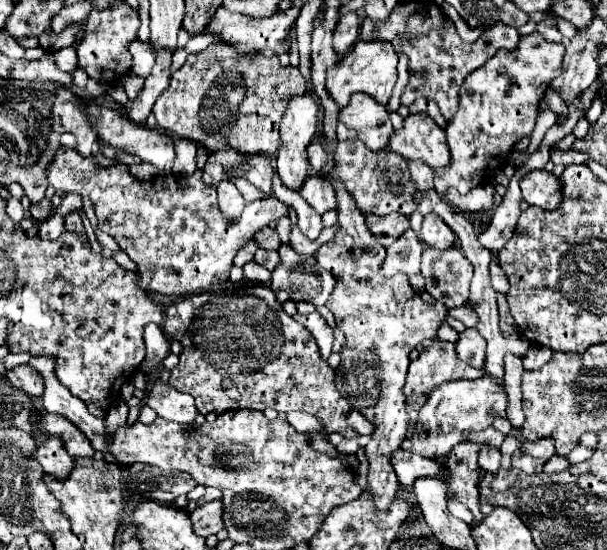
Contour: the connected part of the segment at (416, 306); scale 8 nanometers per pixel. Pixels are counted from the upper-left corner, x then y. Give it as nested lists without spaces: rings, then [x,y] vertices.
[[[330,179],[330,183],[338,197],[340,229],[330,243],[316,251],[316,261],[338,279],[326,303],[336,317],[336,325],[346,335],[346,345],[340,353],[342,363],[336,367],[336,387],[342,395],[346,395],[352,407],[376,425],[376,431],[366,445],[370,461],[368,491],[376,495],[376,507],[386,509],[400,489],[390,455],[400,449],[408,427],[408,413],[402,395],[410,365],[408,355],[418,343],[426,341],[426,337],[436,335],[442,319],[448,315],[448,309],[442,303],[424,303],[408,281],[386,281],[380,275],[384,247],[368,231],[362,211],[356,207],[352,195],[342,187],[342,183],[338,183],[338,179]]]

